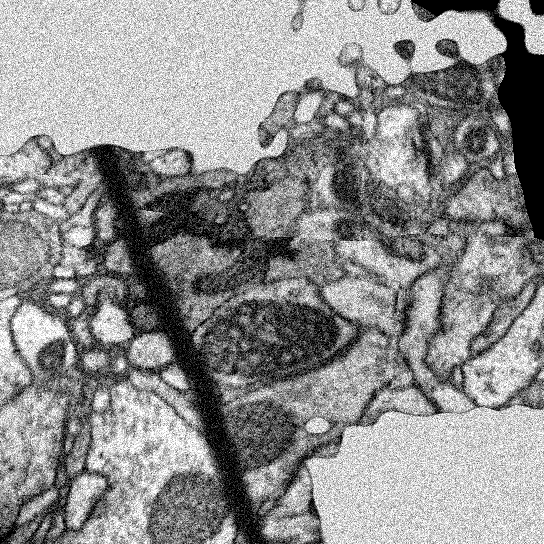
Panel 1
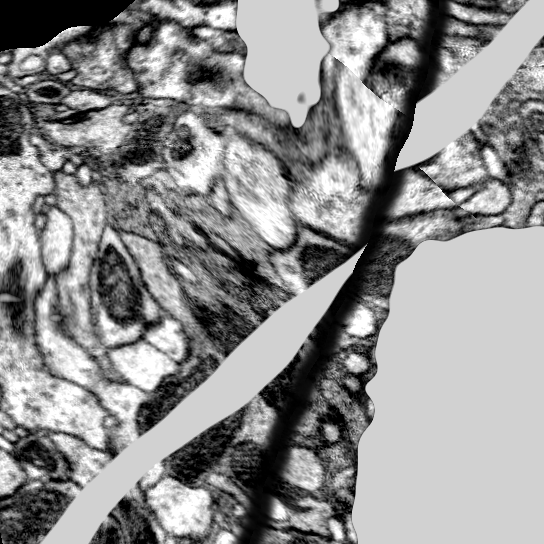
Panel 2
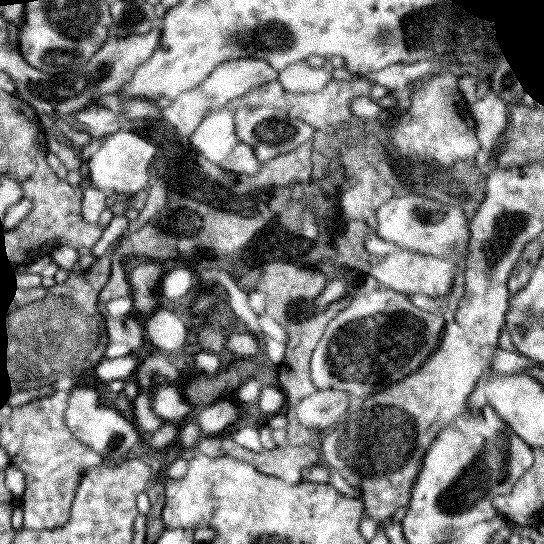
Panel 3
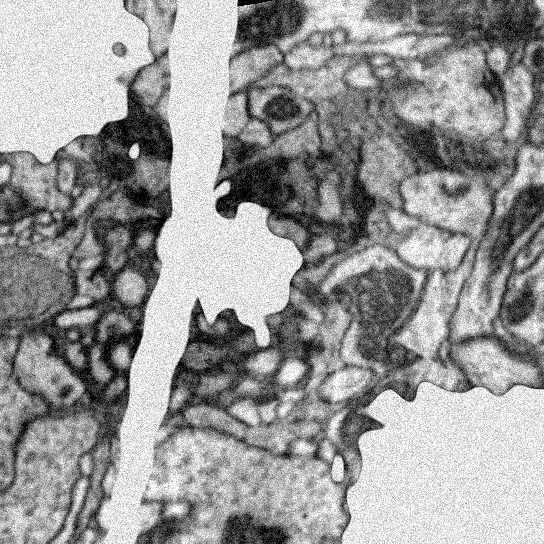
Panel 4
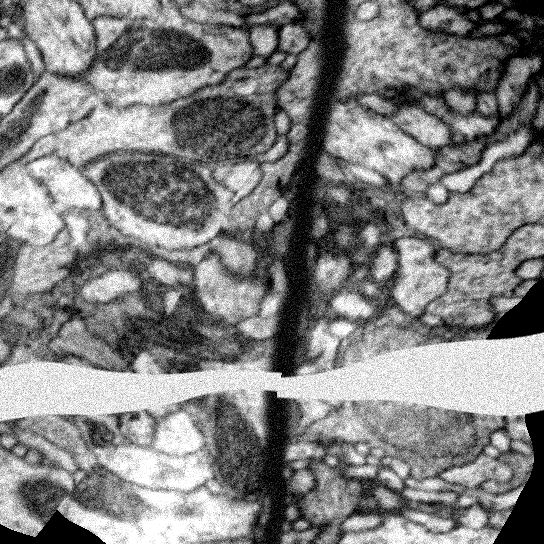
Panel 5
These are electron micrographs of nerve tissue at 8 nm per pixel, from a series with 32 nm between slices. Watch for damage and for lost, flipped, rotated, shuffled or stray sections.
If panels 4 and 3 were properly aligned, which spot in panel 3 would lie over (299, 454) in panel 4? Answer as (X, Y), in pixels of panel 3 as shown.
(309, 480)

